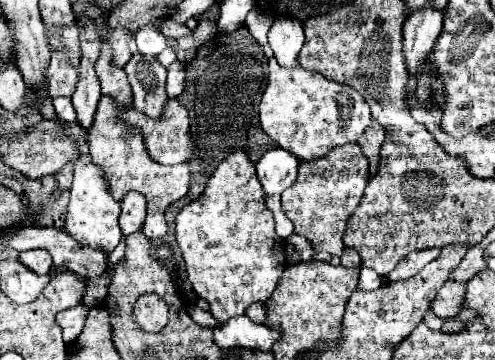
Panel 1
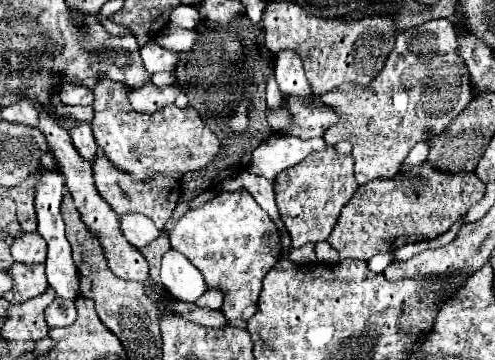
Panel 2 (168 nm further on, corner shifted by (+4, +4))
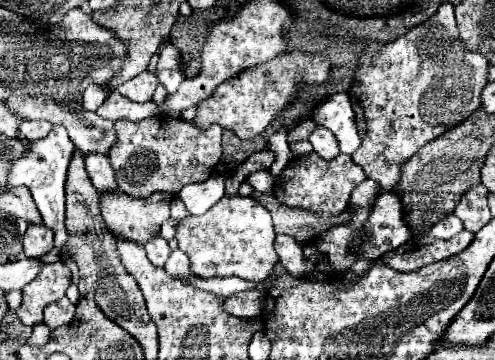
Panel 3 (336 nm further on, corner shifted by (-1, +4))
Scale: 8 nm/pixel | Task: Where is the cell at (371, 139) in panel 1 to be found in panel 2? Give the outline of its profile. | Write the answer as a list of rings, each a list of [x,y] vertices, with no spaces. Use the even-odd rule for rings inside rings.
[[[447,18],[429,20],[421,26],[407,28],[397,34],[395,48],[391,50],[391,56],[387,56],[387,64],[367,88],[359,88],[355,84],[341,84],[339,88],[321,96],[325,104],[335,106],[339,114],[343,114],[341,122],[331,126],[323,134],[323,140],[327,144],[337,144],[343,138],[351,140],[351,154],[355,158],[355,178],[359,184],[367,184],[377,178],[393,178],[399,172],[405,156],[417,142],[429,140],[443,132],[451,124],[451,120],[459,116],[475,98],[475,92],[471,92],[471,76],[467,76],[467,66],[463,64],[463,60],[459,60],[457,46],[459,44],[455,24]]]

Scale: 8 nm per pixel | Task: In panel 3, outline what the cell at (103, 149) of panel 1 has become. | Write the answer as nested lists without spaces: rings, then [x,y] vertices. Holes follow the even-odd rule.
[[[120,190],[100,192],[100,208],[102,208],[102,216],[108,230],[112,230],[120,238],[128,238],[138,244],[144,244],[148,236],[156,236],[160,232],[162,222],[170,218],[172,200],[174,200],[174,194],[168,194],[168,192],[154,192],[146,198],[134,198]]]

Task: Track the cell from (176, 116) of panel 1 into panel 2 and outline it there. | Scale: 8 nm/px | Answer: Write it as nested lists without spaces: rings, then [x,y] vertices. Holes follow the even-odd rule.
[[[99,76],[99,84],[93,88],[93,92],[95,118],[91,122],[91,128],[97,146],[115,164],[115,168],[127,172],[135,180],[149,180],[149,176],[155,174],[167,174],[183,180],[187,172],[201,170],[211,164],[219,152],[217,136],[209,130],[209,126],[205,126],[199,112],[193,108],[179,110],[173,104],[155,114],[135,112],[129,104],[127,84],[113,82],[103,76]]]

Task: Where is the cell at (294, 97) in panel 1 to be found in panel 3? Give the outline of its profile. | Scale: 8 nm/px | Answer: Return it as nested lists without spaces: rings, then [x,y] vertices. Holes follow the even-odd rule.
[[[316,126],[314,132],[310,134],[310,144],[314,148],[314,152],[326,160],[332,160],[332,156],[338,156],[338,144],[336,138],[332,136],[332,132],[328,132],[328,128],[324,126]]]

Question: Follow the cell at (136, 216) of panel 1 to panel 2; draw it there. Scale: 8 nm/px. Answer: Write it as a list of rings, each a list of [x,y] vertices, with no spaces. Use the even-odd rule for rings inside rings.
[[[143,214],[123,216],[121,218],[121,230],[127,236],[127,240],[137,248],[145,248],[145,244],[151,244],[161,234],[161,230],[157,230],[155,224]]]

